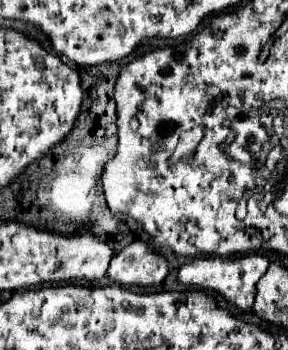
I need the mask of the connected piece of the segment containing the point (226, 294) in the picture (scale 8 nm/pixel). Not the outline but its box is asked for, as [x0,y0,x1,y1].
[179,254,269,310]

